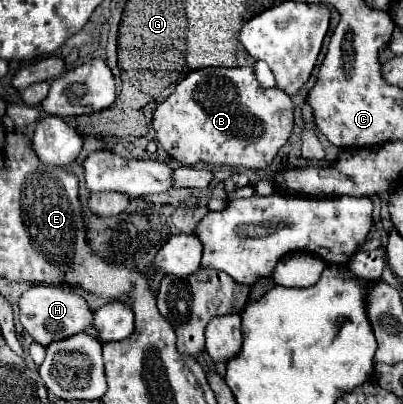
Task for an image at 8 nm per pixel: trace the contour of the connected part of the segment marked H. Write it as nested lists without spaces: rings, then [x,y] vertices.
[[[33,286],[21,294],[19,308],[25,332],[29,332],[31,338],[41,346],[55,340],[65,340],[67,336],[75,336],[75,332],[85,332],[93,326],[93,310],[89,308],[87,300],[63,286]]]

